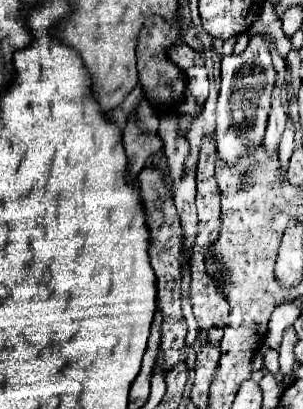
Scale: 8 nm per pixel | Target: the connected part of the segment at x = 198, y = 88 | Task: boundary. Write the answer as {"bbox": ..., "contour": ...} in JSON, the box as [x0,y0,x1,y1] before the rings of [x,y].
{"bbox":[186,67,208,109],"contour":[[[190,67],[186,69],[186,79],[188,79],[188,91],[192,93],[194,101],[204,109],[204,101],[208,97],[208,79],[206,79],[206,69],[204,67]]]}

